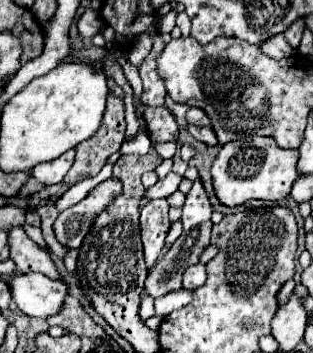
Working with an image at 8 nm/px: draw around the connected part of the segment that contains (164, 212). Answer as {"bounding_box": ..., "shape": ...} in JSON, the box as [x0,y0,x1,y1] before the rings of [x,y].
{"bounding_box":[140,199,170,269],"shape":[[[154,199],[142,207],[140,213],[140,235],[142,235],[142,245],[144,245],[144,259],[148,269],[154,267],[158,261],[162,249],[164,249],[164,239],[170,229],[168,221],[168,201],[166,199]]]}

